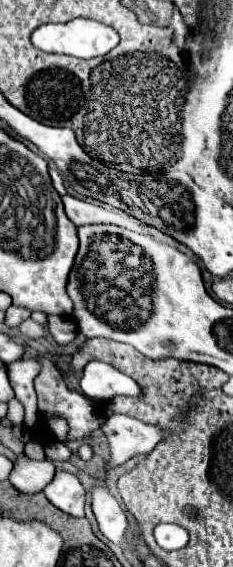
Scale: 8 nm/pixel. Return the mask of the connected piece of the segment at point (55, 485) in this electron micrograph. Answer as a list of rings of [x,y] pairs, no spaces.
[[[57,471],[55,479],[43,489],[45,497],[61,511],[65,511],[71,517],[83,517],[85,507],[85,489],[79,483],[79,479],[71,473]]]

